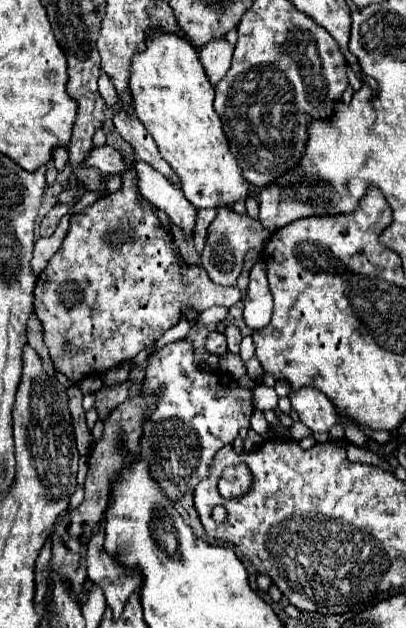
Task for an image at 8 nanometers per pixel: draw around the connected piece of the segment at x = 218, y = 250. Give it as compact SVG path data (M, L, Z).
M220 207L214 223L210 225L210 235L206 237L206 247L202 253L202 267L216 285L236 285L236 279L242 271L242 261L248 249L262 251L270 241L270 231L262 227L260 221L250 219L248 215L236 215L232 207Z

